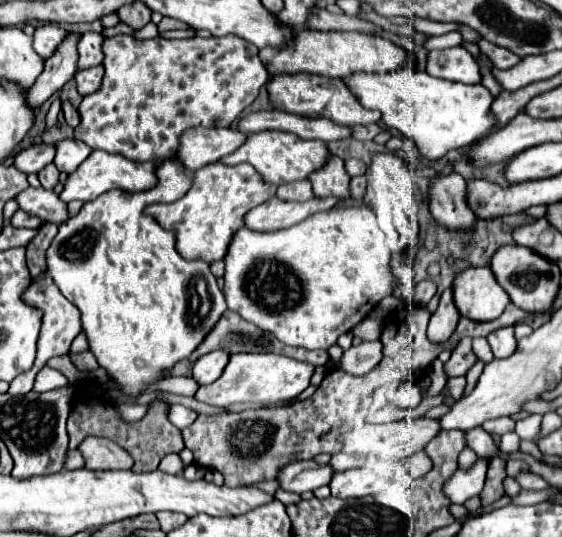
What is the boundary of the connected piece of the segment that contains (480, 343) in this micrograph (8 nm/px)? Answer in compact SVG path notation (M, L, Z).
M484 337L472 339L472 347L474 347L474 355L476 355L478 359L482 359L484 363L488 363L488 361L494 359L494 357L492 357L492 351L490 351L490 345L488 345L488 341L486 341Z

